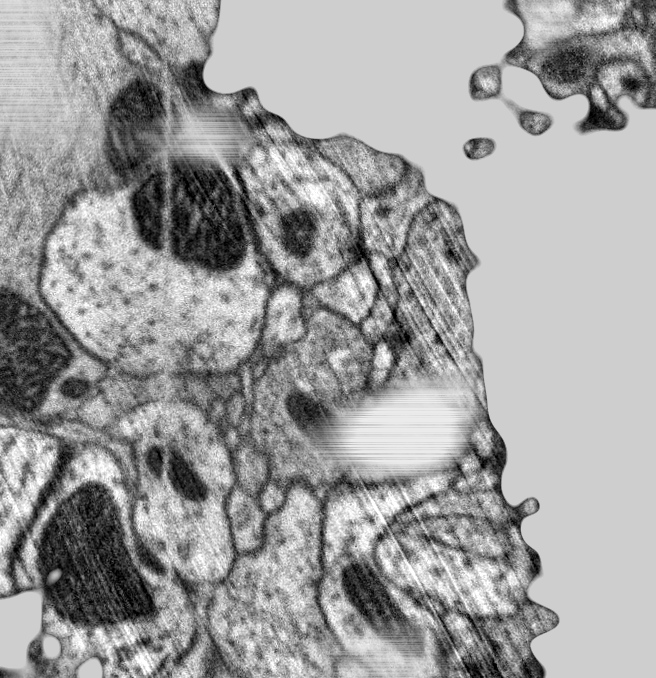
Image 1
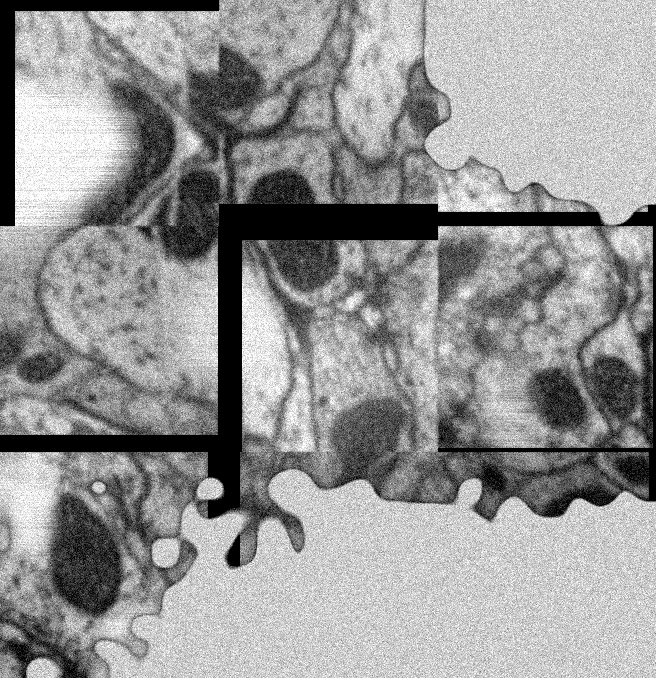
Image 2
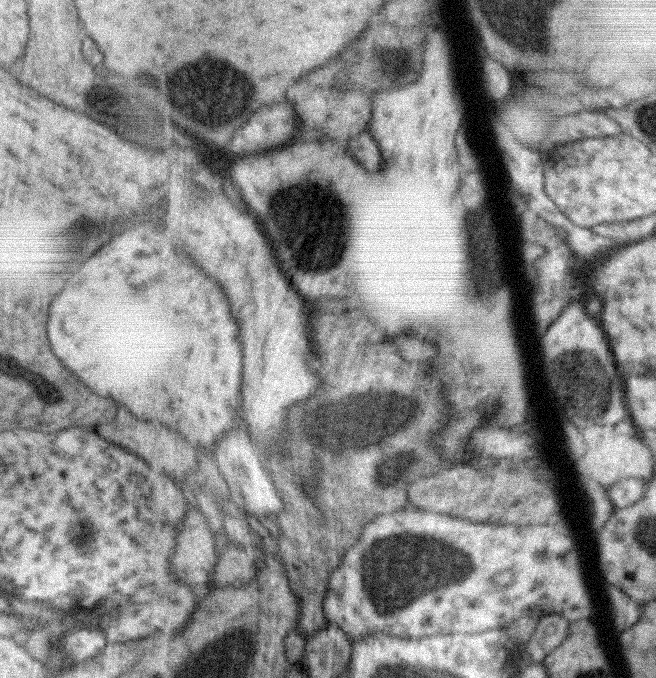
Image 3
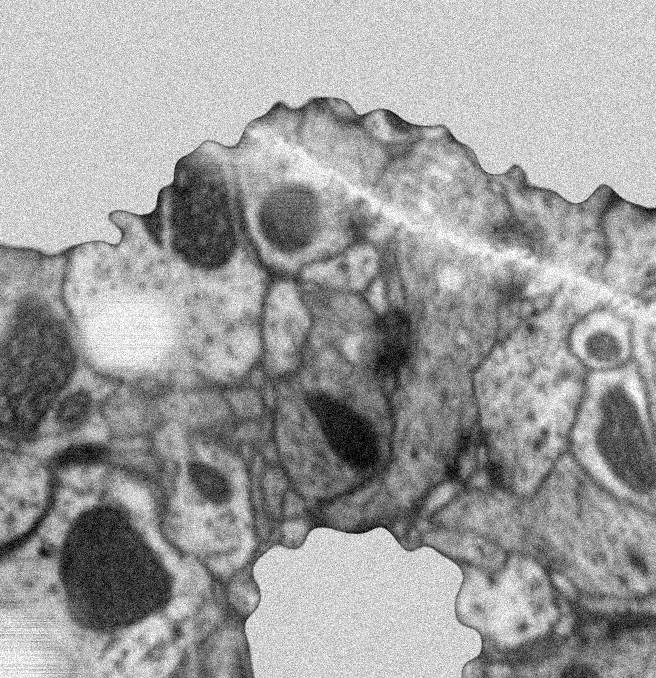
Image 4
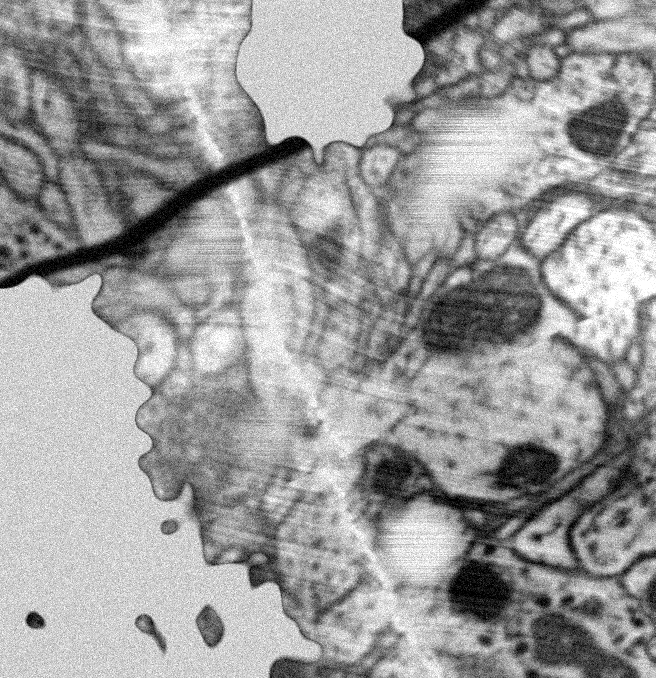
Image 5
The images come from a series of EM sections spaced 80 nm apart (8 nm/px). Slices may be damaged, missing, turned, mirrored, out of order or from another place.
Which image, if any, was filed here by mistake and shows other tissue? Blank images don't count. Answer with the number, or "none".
5

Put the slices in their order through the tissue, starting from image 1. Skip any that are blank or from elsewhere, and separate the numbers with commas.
1, 4, 2, 3

